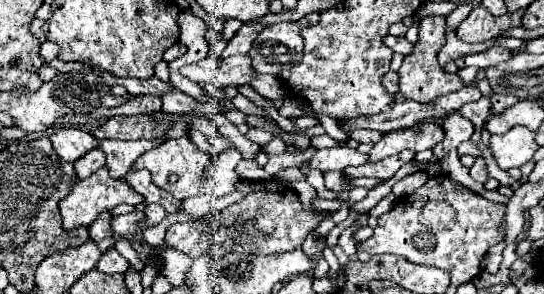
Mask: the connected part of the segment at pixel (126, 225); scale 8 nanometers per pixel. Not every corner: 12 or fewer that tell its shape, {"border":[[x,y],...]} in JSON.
{"border":[[144,212],[112,218],[112,230],[118,236],[130,238]]}

